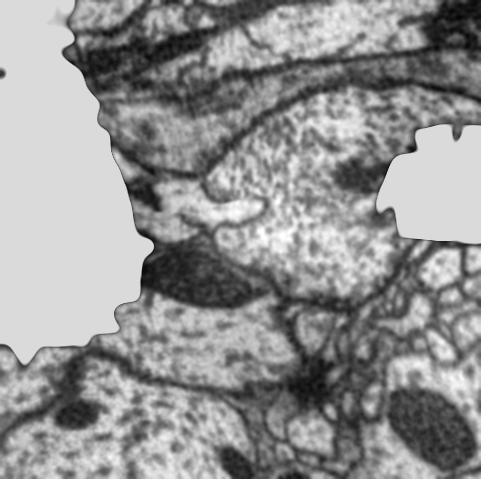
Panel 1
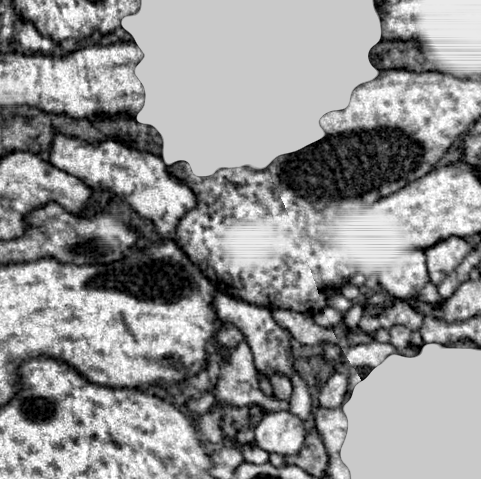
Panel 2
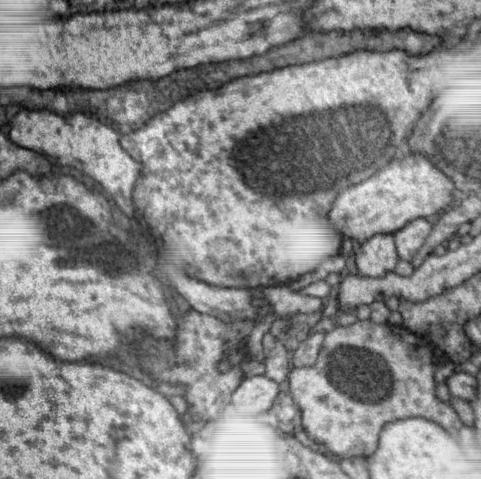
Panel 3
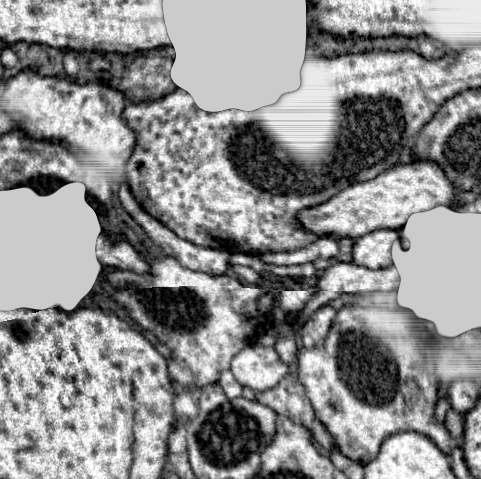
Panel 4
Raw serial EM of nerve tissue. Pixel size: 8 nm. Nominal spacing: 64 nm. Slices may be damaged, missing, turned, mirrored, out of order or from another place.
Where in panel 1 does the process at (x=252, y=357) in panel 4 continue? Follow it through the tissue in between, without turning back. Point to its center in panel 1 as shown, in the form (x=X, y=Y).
(x=309, y=431)

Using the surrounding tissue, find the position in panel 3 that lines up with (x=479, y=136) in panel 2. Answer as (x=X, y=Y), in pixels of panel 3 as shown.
(x=438, y=117)

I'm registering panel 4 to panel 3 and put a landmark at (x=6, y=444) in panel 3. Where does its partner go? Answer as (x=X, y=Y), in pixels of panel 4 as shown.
(x=15, y=399)

